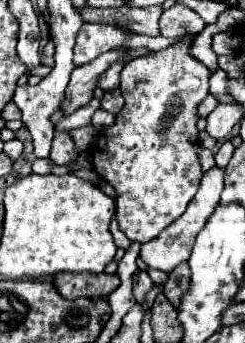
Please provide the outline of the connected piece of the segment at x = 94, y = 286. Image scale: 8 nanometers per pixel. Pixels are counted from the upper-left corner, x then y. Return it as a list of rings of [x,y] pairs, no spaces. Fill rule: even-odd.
[[[61,273],[61,275],[55,275],[55,287],[65,299],[109,297],[109,293],[113,293],[119,285],[121,285],[119,275],[107,275],[107,273],[99,273],[99,275]]]

